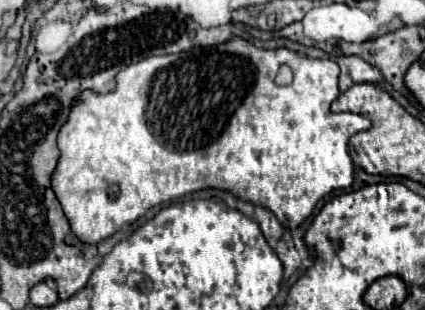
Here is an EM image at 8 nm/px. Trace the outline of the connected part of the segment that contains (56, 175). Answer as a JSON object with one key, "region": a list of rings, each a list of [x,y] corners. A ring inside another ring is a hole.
{"region":[[[232,37],[226,43],[212,45],[212,47],[194,47],[190,51],[172,53],[172,55],[160,55],[160,57],[144,57],[138,63],[132,63],[116,75],[116,89],[108,93],[96,93],[90,89],[84,89],[80,95],[74,97],[70,105],[68,121],[58,131],[58,149],[60,159],[52,173],[52,189],[56,193],[56,199],[60,201],[64,215],[70,223],[72,233],[84,241],[84,243],[100,243],[102,239],[114,235],[120,225],[134,223],[136,219],[144,217],[148,209],[168,203],[172,199],[184,197],[194,191],[202,189],[220,189],[232,193],[236,199],[248,201],[252,205],[260,205],[268,211],[272,211],[278,221],[286,229],[296,229],[316,207],[316,203],[326,197],[328,193],[336,189],[346,189],[352,185],[354,179],[354,167],[352,159],[348,155],[348,139],[358,133],[370,129],[370,121],[364,115],[352,115],[352,113],[332,113],[330,105],[338,97],[338,65],[332,59],[308,59],[300,57],[294,51],[286,47],[278,49],[258,49],[250,41],[242,37]],[[280,65],[288,65],[294,71],[294,81],[288,87],[278,87],[274,83],[274,77],[278,73]]]}

